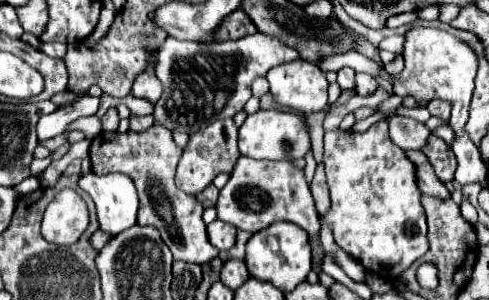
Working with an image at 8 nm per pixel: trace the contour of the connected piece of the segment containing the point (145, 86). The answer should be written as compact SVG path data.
M150 57L150 67L148 71L140 73L132 85L132 95L136 97L144 97L148 101L158 101L158 97L162 95L162 85L158 83L158 77L154 75L154 65L156 65L156 57Z

